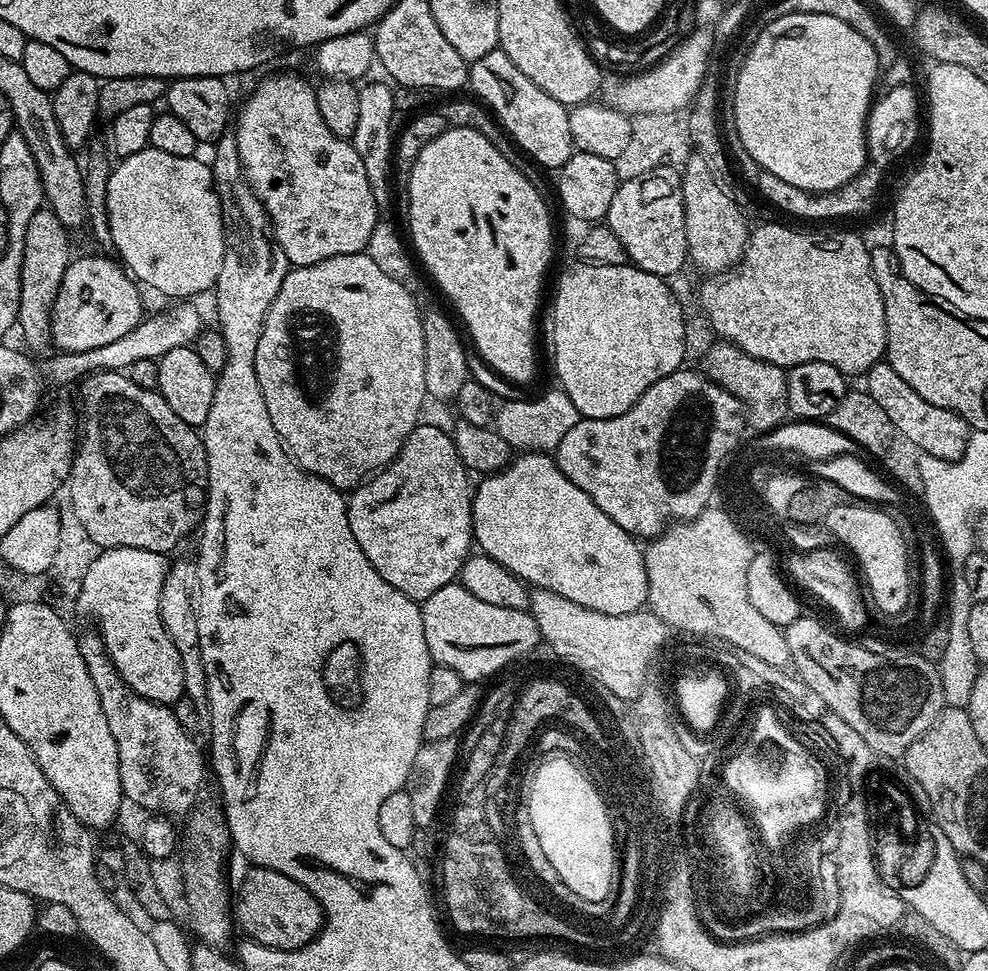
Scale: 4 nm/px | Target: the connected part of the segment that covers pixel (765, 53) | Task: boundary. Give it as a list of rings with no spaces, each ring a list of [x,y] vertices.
[[[792,13],[780,16],[777,20],[763,25],[759,29],[759,36],[756,38],[746,60],[742,63],[742,70],[738,76],[737,89],[734,92],[733,110],[730,118],[736,122],[736,136],[740,139],[742,147],[748,151],[748,160],[756,164],[759,168],[770,170],[770,174],[775,174],[782,178],[782,182],[790,182],[790,186],[798,186],[807,192],[824,193],[838,190],[844,184],[850,184],[860,173],[863,173],[865,165],[868,163],[867,152],[867,120],[868,112],[872,110],[874,93],[876,88],[876,75],[880,72],[882,61],[876,55],[874,46],[858,30],[846,26],[846,22],[841,22],[838,18],[830,18],[830,14],[802,14]]]

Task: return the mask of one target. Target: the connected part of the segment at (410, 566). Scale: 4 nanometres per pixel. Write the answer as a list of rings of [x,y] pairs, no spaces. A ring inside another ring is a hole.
[[[421,422],[406,438],[402,450],[389,462],[388,467],[365,480],[347,497],[350,530],[354,530],[354,538],[358,538],[358,546],[362,546],[362,554],[370,558],[370,566],[374,566],[374,570],[378,570],[378,574],[382,574],[382,578],[386,578],[386,582],[394,586],[394,590],[402,590],[402,594],[406,594],[411,600],[423,602],[426,598],[430,598],[430,594],[434,594],[434,590],[442,590],[442,586],[453,583],[459,577],[460,567],[468,561],[473,551],[472,494],[474,488],[471,483],[468,485],[468,479],[470,479],[470,473],[465,468],[462,458],[458,458],[458,450],[454,446],[451,435],[447,431],[443,432],[436,424]]]

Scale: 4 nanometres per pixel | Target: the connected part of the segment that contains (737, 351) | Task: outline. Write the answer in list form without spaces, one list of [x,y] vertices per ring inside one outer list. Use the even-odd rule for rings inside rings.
[[[717,341],[704,359],[705,373],[734,394],[746,406],[747,425],[763,434],[783,424],[789,417],[788,378],[785,369],[746,354],[731,341]]]

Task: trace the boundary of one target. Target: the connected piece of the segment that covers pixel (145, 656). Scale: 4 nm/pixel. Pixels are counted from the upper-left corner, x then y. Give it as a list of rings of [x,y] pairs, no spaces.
[[[105,548],[97,551],[95,558],[90,562],[74,597],[77,610],[84,616],[93,616],[96,619],[95,627],[106,646],[106,654],[114,662],[126,686],[130,686],[132,692],[150,702],[171,706],[184,695],[184,679],[178,650],[174,642],[170,642],[170,634],[166,634],[160,617],[162,586],[168,574],[169,563],[169,557],[163,552],[137,548]]]

